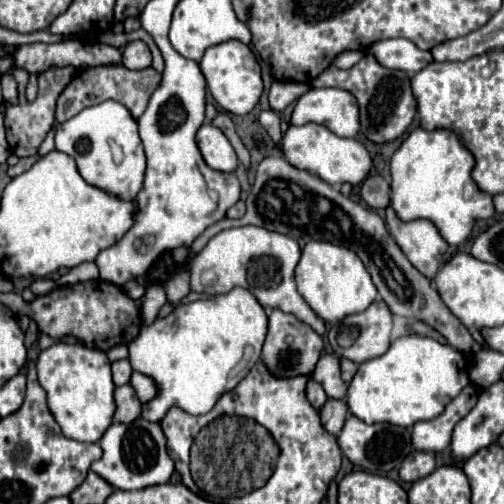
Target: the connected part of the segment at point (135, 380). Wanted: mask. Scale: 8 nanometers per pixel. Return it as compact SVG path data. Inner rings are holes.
M133 373L131 375L131 385L139 397L141 403L147 403L151 401L151 397L155 397L157 389L155 389L155 383L149 379L149 377L143 377L141 373Z

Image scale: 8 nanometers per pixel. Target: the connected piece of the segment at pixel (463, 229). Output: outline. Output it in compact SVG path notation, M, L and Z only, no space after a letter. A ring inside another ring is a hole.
M417 127L391 157L391 207L401 221L427 219L449 245L463 243L477 219L489 219L493 209L491 195L483 193L471 179L475 159L469 149L449 129L425 131Z

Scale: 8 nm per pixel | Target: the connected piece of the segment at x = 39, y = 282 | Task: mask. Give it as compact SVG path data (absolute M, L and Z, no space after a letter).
M35 279L33 283L31 283L31 291L35 293L35 295L47 295L49 291L53 291L55 289L55 281L51 281L51 279Z

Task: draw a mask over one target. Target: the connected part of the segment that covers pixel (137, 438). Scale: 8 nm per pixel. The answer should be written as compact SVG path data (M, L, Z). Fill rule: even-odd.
M143 417L131 423L113 423L99 441L103 457L91 465L99 477L103 477L113 489L145 489L151 485L167 483L173 475L173 461L165 449L165 435L159 423L151 423Z

